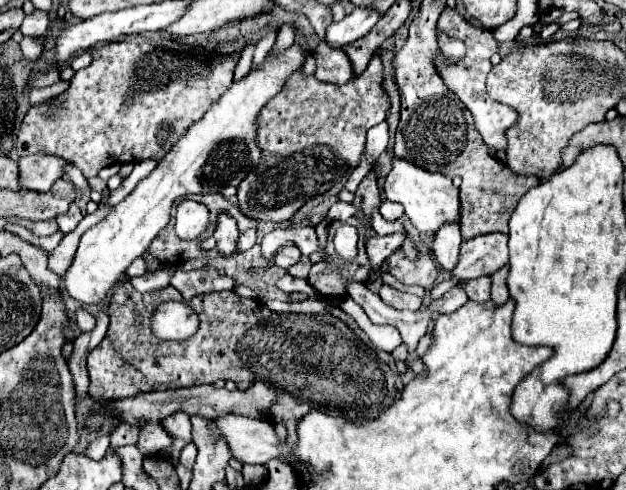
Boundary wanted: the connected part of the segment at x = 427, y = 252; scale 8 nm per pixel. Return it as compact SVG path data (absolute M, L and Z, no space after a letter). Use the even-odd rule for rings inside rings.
M421 244L415 245L417 258L409 260L399 247L385 262L389 264L389 274L393 274L401 284L417 284L423 286L425 290L431 290L435 286L437 278L437 266L431 258L431 249Z

